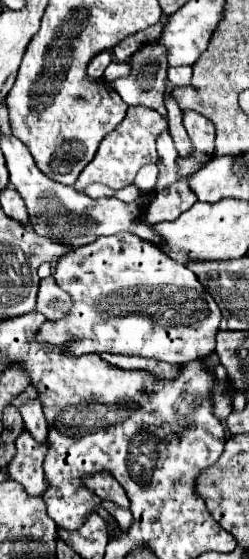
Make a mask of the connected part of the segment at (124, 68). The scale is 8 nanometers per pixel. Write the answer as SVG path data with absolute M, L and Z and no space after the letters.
M131 57L127 59L127 61L123 61L123 63L111 63L107 69L105 69L105 75L103 77L107 77L107 81L111 83L111 81L115 81L115 79L119 79L119 77L127 77L129 73L131 73L131 69L133 69L133 61L131 61Z

